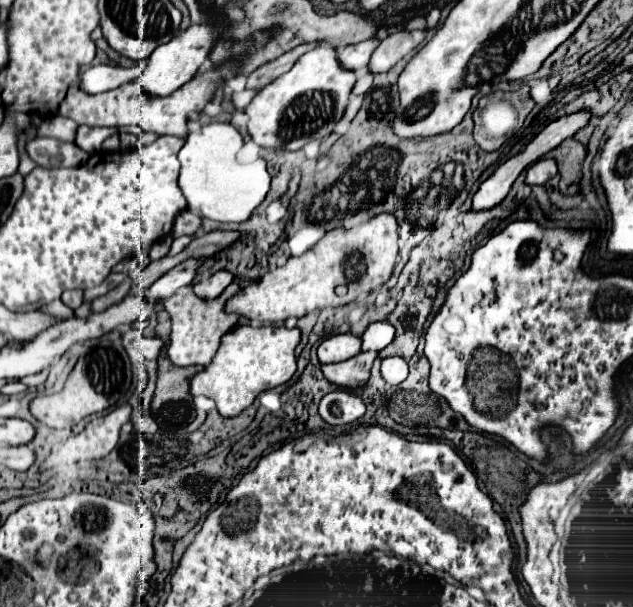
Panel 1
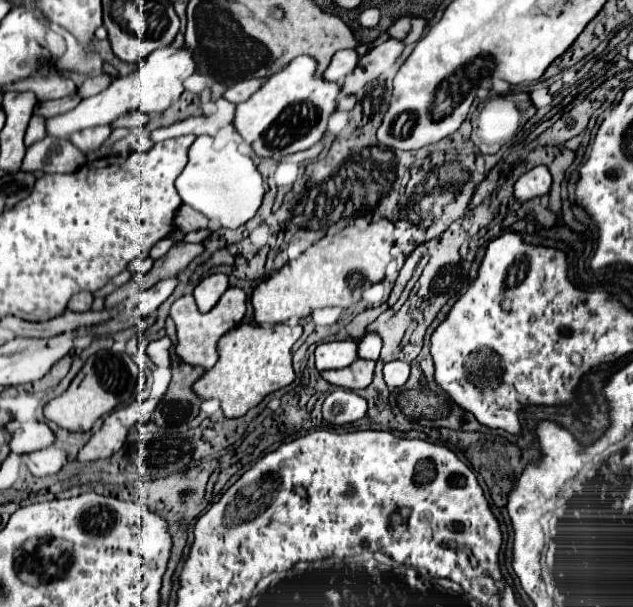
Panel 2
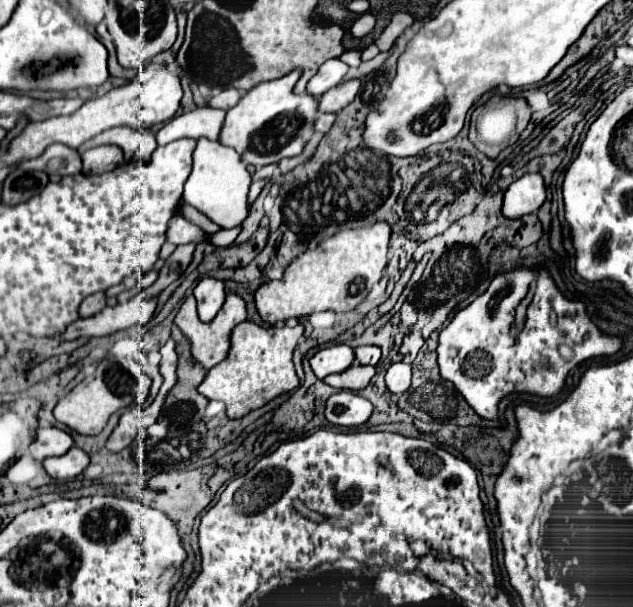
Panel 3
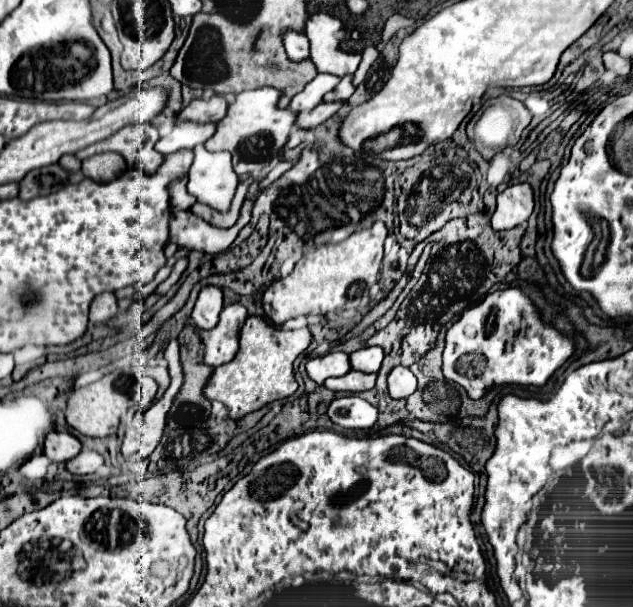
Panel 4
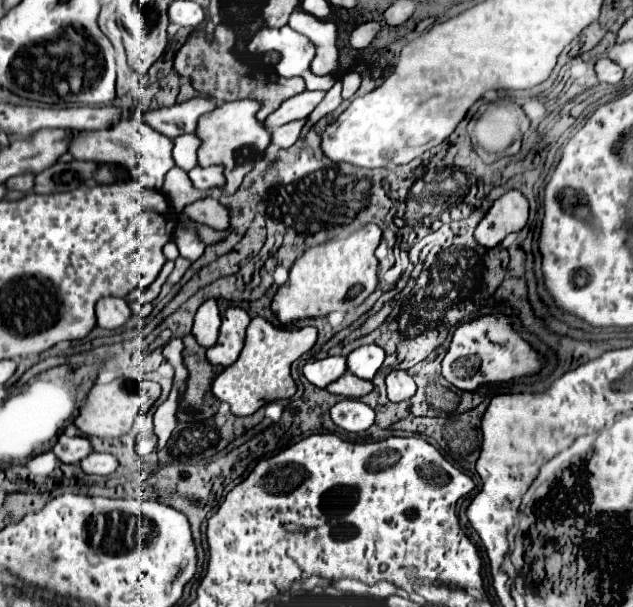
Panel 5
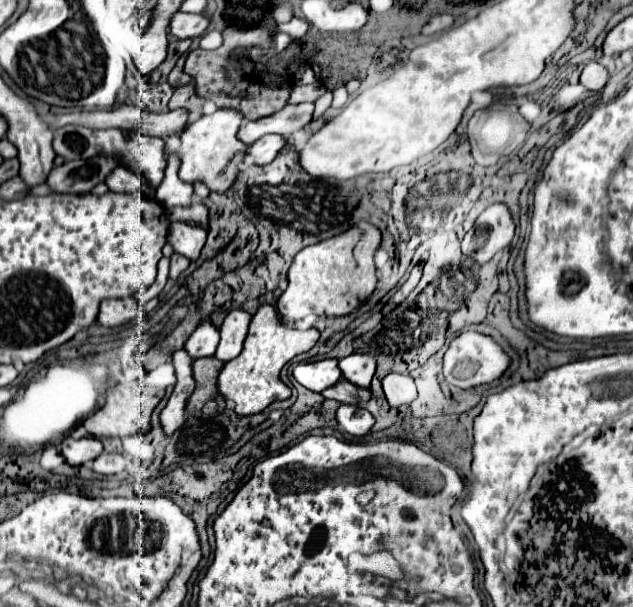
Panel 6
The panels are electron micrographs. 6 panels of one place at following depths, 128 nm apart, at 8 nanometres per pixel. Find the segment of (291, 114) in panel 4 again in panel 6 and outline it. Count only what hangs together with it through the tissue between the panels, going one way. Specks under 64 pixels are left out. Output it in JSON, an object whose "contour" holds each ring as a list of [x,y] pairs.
{"contour":[[[218,108],[212,116],[200,116],[194,124],[190,124],[182,132],[182,144],[178,148],[180,164],[180,178],[184,182],[204,180],[212,192],[224,194],[238,176],[238,166],[244,162],[248,144],[238,140],[238,130],[246,122],[244,114],[236,108]]]}

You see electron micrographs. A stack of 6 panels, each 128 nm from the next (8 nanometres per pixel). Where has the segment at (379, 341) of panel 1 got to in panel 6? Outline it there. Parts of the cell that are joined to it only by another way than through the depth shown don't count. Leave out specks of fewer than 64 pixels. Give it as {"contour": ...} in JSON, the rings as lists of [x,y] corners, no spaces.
{"contour":[[[370,352],[350,354],[340,360],[340,370],[346,380],[358,386],[370,386],[372,376],[376,372],[376,358]]]}

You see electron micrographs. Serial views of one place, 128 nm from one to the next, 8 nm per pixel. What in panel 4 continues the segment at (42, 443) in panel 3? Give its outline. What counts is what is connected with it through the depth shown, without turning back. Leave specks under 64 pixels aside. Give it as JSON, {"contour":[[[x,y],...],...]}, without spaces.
{"contour":[[[50,432],[44,440],[44,454],[52,462],[68,462],[80,452],[82,444],[68,432]]]}

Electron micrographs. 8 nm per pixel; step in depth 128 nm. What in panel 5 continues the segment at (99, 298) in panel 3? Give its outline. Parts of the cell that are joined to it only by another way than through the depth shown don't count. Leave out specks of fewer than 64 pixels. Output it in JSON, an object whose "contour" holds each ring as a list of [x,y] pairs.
{"contour":[[[100,298],[96,302],[96,324],[100,328],[120,328],[132,316],[132,308],[124,298]]]}

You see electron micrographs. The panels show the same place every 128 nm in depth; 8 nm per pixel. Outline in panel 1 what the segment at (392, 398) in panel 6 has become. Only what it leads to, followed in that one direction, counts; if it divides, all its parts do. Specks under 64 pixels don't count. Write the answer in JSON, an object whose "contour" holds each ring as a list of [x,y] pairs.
{"contour":[[[400,356],[384,358],[382,360],[382,376],[388,382],[388,386],[396,386],[408,378],[408,362]]]}

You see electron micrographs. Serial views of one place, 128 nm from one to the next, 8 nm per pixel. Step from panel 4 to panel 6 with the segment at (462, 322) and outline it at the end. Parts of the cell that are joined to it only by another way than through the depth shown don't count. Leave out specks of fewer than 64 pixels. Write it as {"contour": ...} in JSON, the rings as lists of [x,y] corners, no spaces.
{"contour":[[[466,330],[450,342],[448,352],[444,354],[444,378],[446,382],[458,388],[474,388],[478,384],[488,384],[498,380],[508,370],[510,362],[512,358],[504,352],[504,348],[498,342],[494,342],[492,336]]]}

